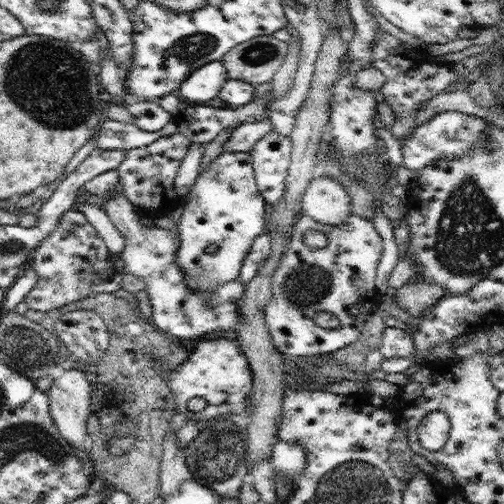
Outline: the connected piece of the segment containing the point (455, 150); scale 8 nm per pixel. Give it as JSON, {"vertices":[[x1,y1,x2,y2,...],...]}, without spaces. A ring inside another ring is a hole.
{"vertices":[[444,110,430,118,428,122,417,126,412,136,406,140,402,147,404,164,410,170,424,170,424,166,434,162,451,162,453,159,465,158,466,152,474,148,474,144,480,140,487,121,476,115,460,112,457,110]]}

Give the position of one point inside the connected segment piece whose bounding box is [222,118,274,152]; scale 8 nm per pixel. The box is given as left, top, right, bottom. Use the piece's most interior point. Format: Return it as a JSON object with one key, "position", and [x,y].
{"position":[244,137]}

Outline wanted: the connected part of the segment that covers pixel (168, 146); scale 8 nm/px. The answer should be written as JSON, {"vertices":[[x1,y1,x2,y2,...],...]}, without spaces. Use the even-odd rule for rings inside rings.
{"vertices":[[182,133,164,135,148,146,128,150,126,159,117,168,124,194,134,206,140,206,140,209,144,210,149,217,168,218,177,206,184,203,185,198,178,197,174,189,174,180,176,180,180,162,186,157,191,143,190,139]]}

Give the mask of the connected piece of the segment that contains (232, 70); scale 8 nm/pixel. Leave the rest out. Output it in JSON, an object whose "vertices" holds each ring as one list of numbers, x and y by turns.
{"vertices":[[273,35,254,37,230,49,222,57,221,62,224,64,224,68,226,68,227,75,230,79,241,80,256,86,262,84,262,82,272,80,274,73,286,60,288,45,288,42,280,41]]}

